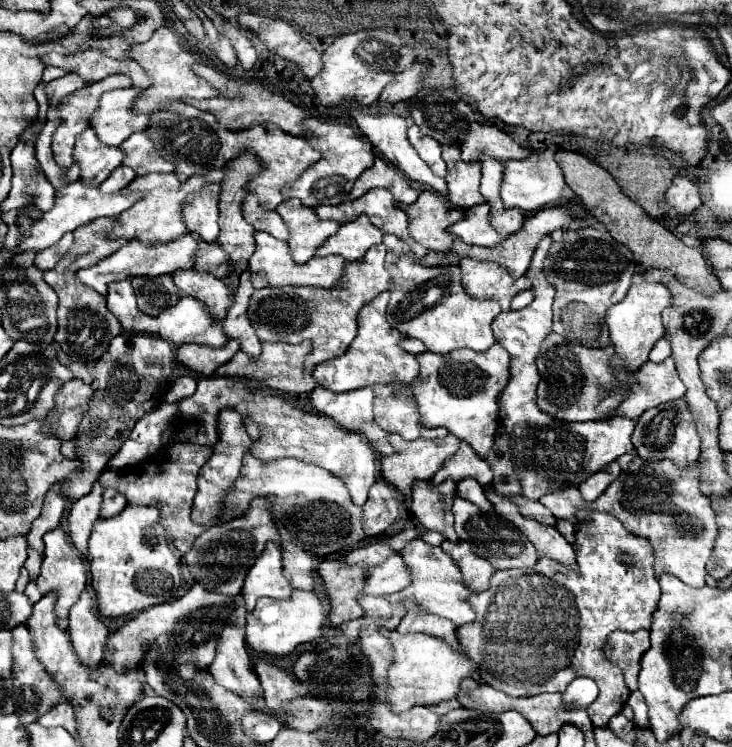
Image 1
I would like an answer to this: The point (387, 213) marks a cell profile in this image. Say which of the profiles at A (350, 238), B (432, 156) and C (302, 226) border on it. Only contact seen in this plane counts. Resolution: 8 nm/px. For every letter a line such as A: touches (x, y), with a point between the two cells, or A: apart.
A: touches (358, 216)
B: apart
C: touches (326, 219)

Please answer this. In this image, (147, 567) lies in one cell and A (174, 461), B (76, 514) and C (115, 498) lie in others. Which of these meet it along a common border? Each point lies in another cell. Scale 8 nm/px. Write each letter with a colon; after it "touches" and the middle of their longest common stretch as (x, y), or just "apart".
A: touches (159, 524)
B: touches (89, 537)
C: touches (115, 515)

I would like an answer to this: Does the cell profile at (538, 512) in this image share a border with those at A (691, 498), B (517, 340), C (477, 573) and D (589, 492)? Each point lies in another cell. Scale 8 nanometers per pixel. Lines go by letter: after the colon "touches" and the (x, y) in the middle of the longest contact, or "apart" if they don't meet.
A: touches (549, 509)
B: touches (528, 498)
C: apart
D: apart

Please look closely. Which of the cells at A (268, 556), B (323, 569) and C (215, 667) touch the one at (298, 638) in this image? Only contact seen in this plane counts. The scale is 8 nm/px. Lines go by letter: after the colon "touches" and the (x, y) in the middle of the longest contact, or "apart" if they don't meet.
A: touches (271, 597)
B: touches (327, 614)
C: touches (245, 641)

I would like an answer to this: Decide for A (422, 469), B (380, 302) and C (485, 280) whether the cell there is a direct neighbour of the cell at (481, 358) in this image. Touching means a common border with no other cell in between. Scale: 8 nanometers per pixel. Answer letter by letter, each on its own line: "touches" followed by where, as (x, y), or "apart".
A: touches (455, 436)
B: touches (417, 405)
C: apart

